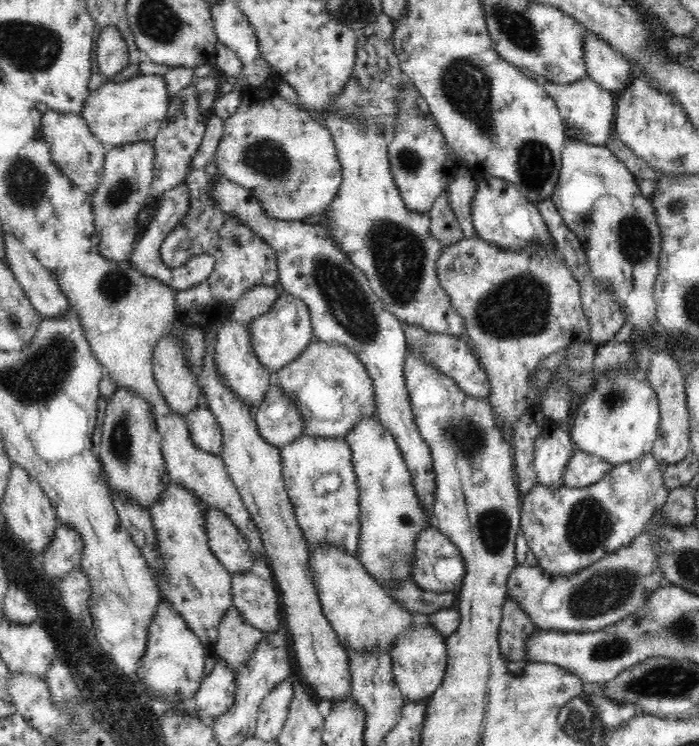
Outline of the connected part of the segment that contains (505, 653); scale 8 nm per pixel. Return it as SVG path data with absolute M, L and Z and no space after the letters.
M509 597L504 603L502 612L498 637L501 657L506 662L525 660L527 638L540 628L537 628L519 604Z

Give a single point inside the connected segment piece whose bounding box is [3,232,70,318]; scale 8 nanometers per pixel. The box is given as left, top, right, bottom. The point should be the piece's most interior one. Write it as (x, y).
(42, 289)

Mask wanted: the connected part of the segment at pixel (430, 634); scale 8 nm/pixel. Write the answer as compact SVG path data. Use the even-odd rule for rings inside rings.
M429 622L423 625L414 623L414 628L406 632L402 638L398 638L394 648L390 650L396 684L402 696L409 702L420 702L424 698L430 698L442 684L448 660L445 640Z

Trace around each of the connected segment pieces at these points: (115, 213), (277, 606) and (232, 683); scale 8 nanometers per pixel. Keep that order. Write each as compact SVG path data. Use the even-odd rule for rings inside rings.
M140 141L110 147L105 154L104 176L94 192L92 208L96 213L94 225L100 237L98 248L106 260L128 261L135 247L140 226L136 217L146 208L150 184L154 176L154 141Z
M251 571L245 573L233 573L231 576L233 605L240 611L240 614L252 626L258 630L274 632L278 626L284 626L282 620L282 610L280 594L277 585L272 579L262 579L260 575L253 574Z
M217 659L211 673L206 676L196 691L197 716L209 723L217 716L224 714L235 701L237 689L236 673L226 666L225 660Z

